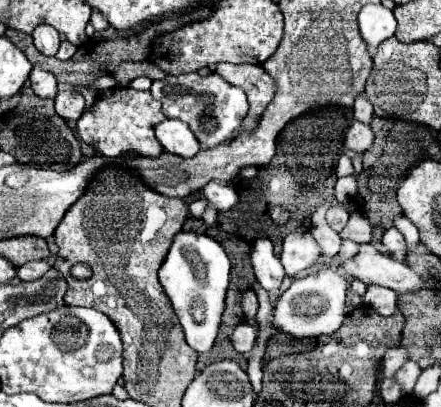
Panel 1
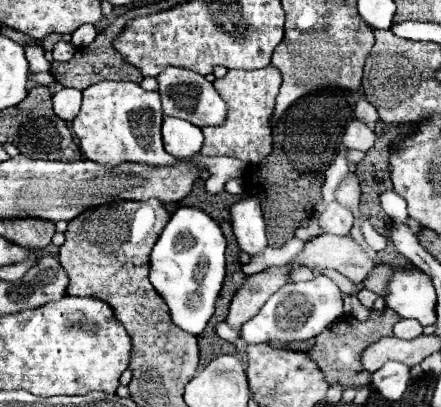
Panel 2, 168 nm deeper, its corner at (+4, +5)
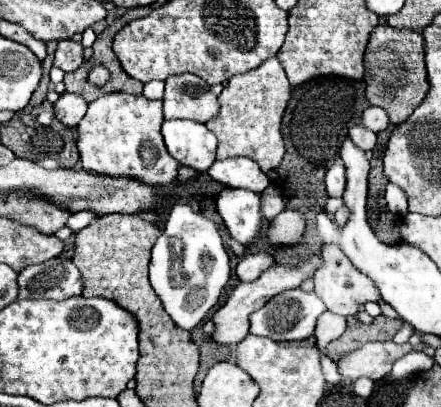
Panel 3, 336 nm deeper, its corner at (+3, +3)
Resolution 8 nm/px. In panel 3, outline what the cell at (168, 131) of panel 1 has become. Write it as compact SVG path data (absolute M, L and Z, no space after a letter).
M165 120L161 132L169 154L179 164L205 172L215 162L217 136L205 124L193 120Z

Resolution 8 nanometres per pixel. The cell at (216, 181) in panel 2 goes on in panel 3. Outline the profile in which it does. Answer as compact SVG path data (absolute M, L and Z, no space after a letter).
M125 92L103 94L89 104L87 114L77 126L77 148L81 154L83 170L103 176L125 176L151 186L169 184L177 176L179 162L171 154L167 154L161 136L161 122L161 100L149 100L145 96Z

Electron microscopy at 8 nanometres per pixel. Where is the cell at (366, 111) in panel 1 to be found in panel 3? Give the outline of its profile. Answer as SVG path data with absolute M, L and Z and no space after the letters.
M369 106L369 108L363 112L363 126L367 126L367 128L373 130L373 132L383 132L383 130L387 130L389 124L391 124L391 120L389 120L389 116L385 114L383 108Z

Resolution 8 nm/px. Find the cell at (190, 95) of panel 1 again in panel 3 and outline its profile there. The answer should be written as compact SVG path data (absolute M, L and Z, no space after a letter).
M179 74L165 80L163 110L165 118L189 118L205 124L219 112L219 104L207 82L193 74Z

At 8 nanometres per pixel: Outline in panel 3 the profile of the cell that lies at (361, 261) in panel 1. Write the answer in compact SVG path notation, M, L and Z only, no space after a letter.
M313 256L309 258L307 262L303 262L301 266L283 266L283 264L273 264L269 270L265 270L257 280L253 282L241 282L233 292L231 296L227 298L227 302L215 312L215 316L211 318L211 322L215 324L215 330L213 334L209 334L209 338L217 344L223 344L223 346L235 346L239 344L247 334L249 334L249 314L259 310L267 300L271 300L273 296L285 292L285 290L293 290L293 288L299 288L299 284L307 278L313 276L313 272L321 266L323 258L321 256Z

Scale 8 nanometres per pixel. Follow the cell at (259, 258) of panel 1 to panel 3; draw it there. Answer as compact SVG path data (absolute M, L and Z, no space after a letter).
M223 188L217 196L217 212L221 214L231 238L241 244L249 244L259 234L259 202L259 194L237 188Z

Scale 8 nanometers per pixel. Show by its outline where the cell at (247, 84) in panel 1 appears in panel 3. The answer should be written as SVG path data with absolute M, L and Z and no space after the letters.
M277 56L265 60L261 66L237 74L219 94L219 114L207 122L207 128L219 138L217 160L247 156L253 158L263 172L277 168L285 154L285 142L281 136L281 120L291 100L291 86Z

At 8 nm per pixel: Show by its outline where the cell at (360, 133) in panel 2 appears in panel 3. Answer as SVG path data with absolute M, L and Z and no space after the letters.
M361 124L353 126L353 128L349 130L349 136L351 136L351 140L353 140L357 146L361 146L361 150L373 150L375 144L377 144L377 134L371 132L371 130L367 130L367 128L361 126Z

